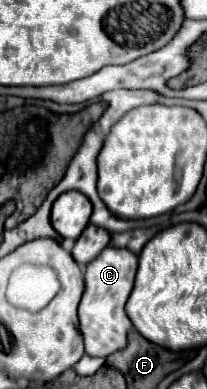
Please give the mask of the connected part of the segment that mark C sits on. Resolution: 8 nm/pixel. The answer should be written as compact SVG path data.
M108 245L84 271L86 291L78 309L80 329L86 343L86 353L94 357L108 357L114 351L126 347L128 331L134 327L126 315L126 301L134 287L138 269L138 255L128 249L116 249Z

